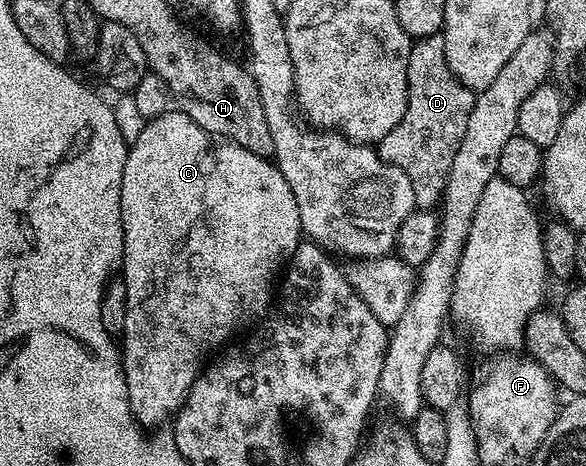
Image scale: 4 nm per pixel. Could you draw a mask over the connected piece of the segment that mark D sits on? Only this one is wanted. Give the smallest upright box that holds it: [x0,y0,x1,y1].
[378,32,476,210]

